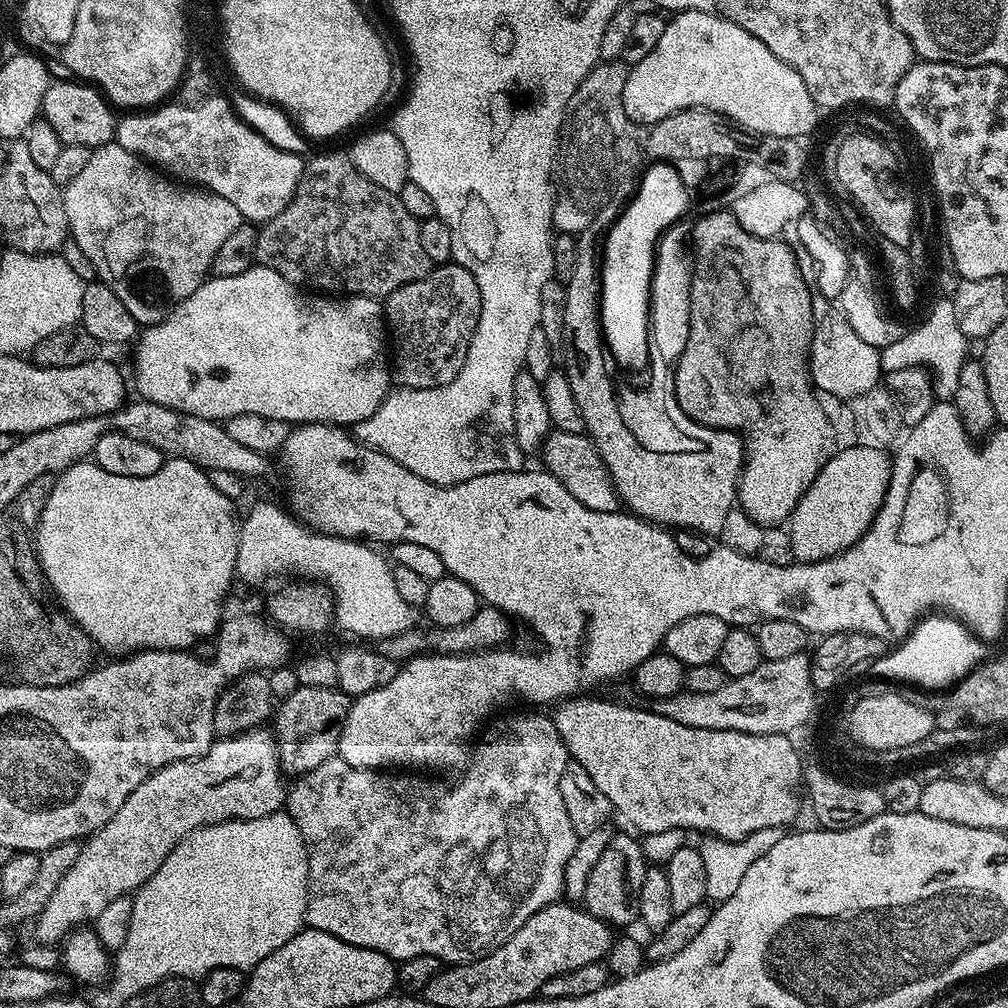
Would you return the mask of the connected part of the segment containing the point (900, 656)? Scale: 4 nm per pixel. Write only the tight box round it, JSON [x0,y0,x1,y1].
[868,614,989,690]

